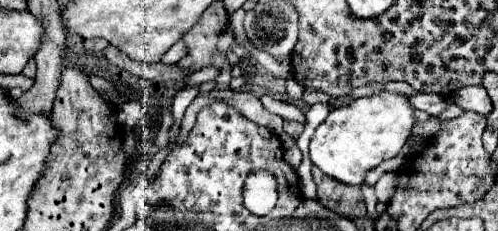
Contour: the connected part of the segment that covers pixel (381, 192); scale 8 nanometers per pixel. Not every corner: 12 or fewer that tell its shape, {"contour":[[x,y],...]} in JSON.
{"contour":[[385,173],[377,185],[377,199],[389,203],[397,189],[397,173]]}

